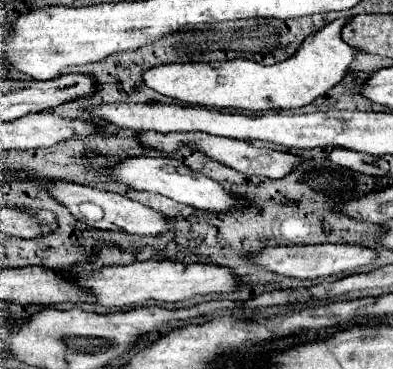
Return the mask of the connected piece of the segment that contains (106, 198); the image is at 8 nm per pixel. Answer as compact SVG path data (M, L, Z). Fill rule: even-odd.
M57 181L51 187L51 195L59 199L79 221L83 221L89 227L95 229L107 229L107 231L125 231L125 233L135 233L135 235L163 235L169 231L171 223L167 223L167 217L161 215L159 211L131 201L123 195L109 193L109 191L97 191L93 187L83 187L71 181Z

